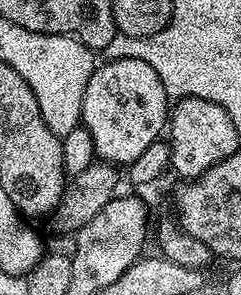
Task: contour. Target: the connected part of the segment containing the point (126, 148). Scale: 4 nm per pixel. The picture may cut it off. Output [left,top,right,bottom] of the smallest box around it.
[81,58,171,166]

